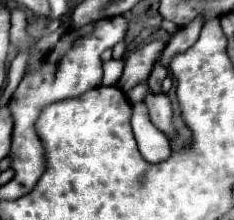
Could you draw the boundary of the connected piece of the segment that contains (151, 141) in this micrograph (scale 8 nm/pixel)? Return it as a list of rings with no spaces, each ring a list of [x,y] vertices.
[[[143,102],[133,104],[131,126],[133,126],[133,134],[135,134],[135,140],[137,140],[139,152],[147,162],[155,164],[155,162],[169,158],[169,154],[171,154],[169,138],[151,122],[149,112],[147,112]]]

